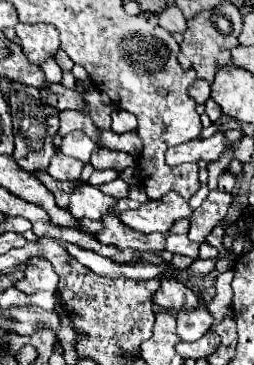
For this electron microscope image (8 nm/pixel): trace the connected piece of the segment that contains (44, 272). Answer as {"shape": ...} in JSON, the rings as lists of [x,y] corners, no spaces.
{"shape":[[[30,257],[24,267],[24,279],[16,283],[16,289],[24,293],[34,293],[34,291],[56,291],[56,271],[52,269],[50,261],[44,257]]]}

